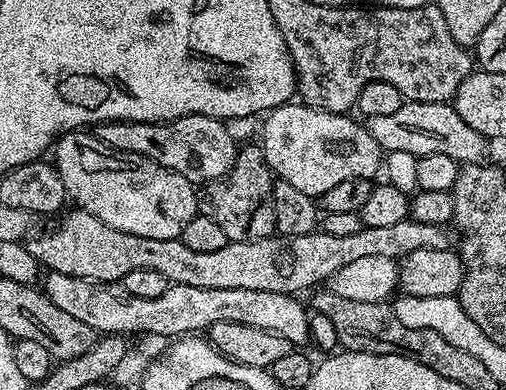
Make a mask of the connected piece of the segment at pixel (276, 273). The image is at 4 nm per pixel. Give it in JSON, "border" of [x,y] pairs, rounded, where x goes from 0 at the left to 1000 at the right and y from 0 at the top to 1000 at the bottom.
{"border":[[[160,536],[132,538],[115,567],[109,582],[83,595],[77,590],[57,615],[55,636],[63,659],[93,697],[117,695],[200,726],[231,726],[261,700],[261,690],[300,690],[306,700],[324,700],[336,728],[387,731],[387,741],[530,741],[530,751],[589,756],[611,736],[626,738],[642,728],[656,700],[717,659],[767,659],[792,669],[806,659],[806,649],[822,649],[822,638],[885,644],[893,633],[881,582],[846,577],[808,556],[765,582],[717,582],[688,608],[660,608],[630,587],[593,608],[567,603],[502,608],[472,623],[449,618],[443,638],[425,638],[421,649],[372,638],[358,610],[302,613],[237,597],[237,587],[206,577],[198,556],[182,556],[182,546]]]}

